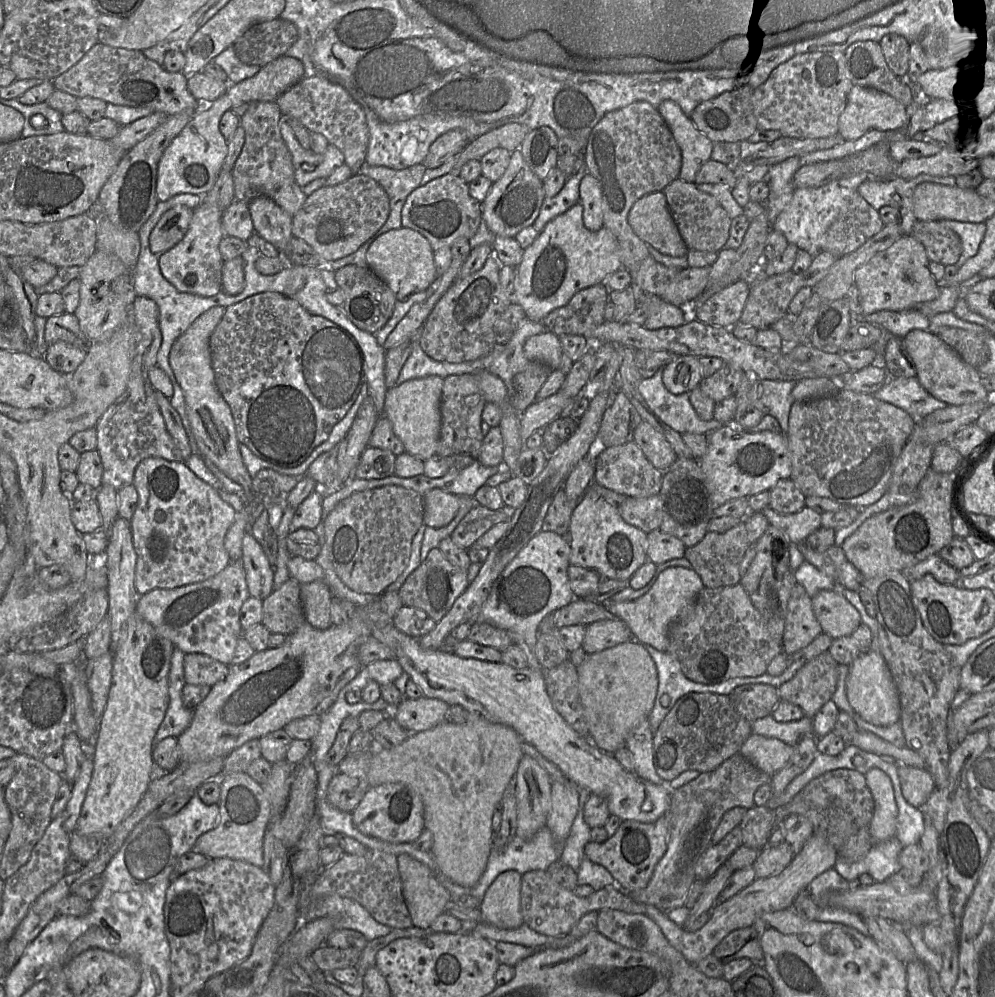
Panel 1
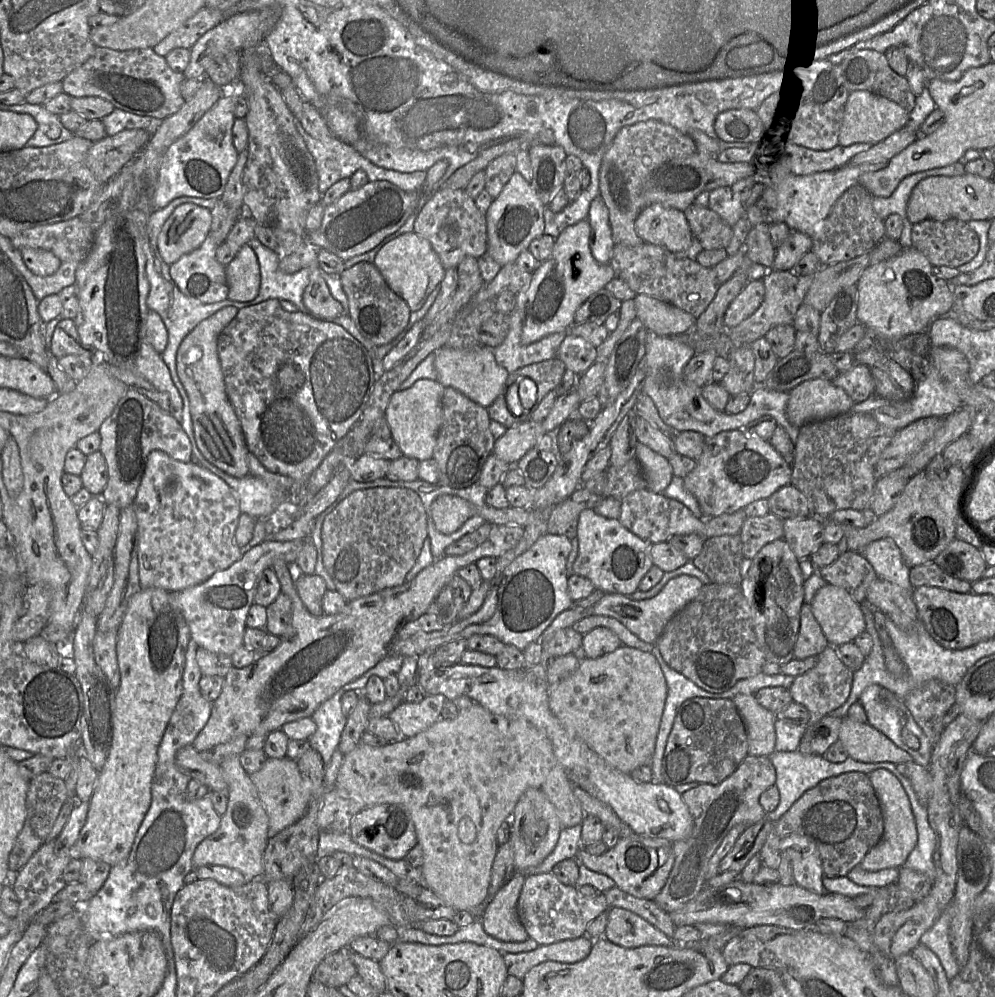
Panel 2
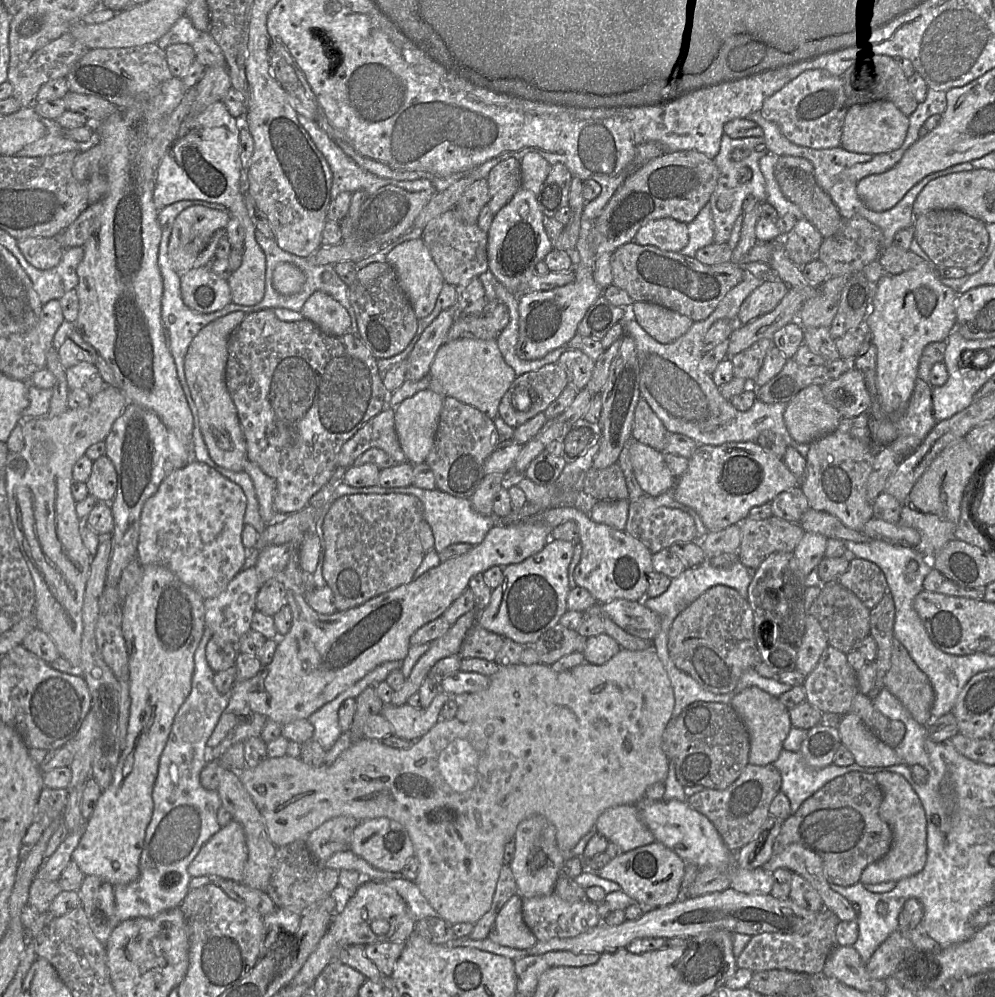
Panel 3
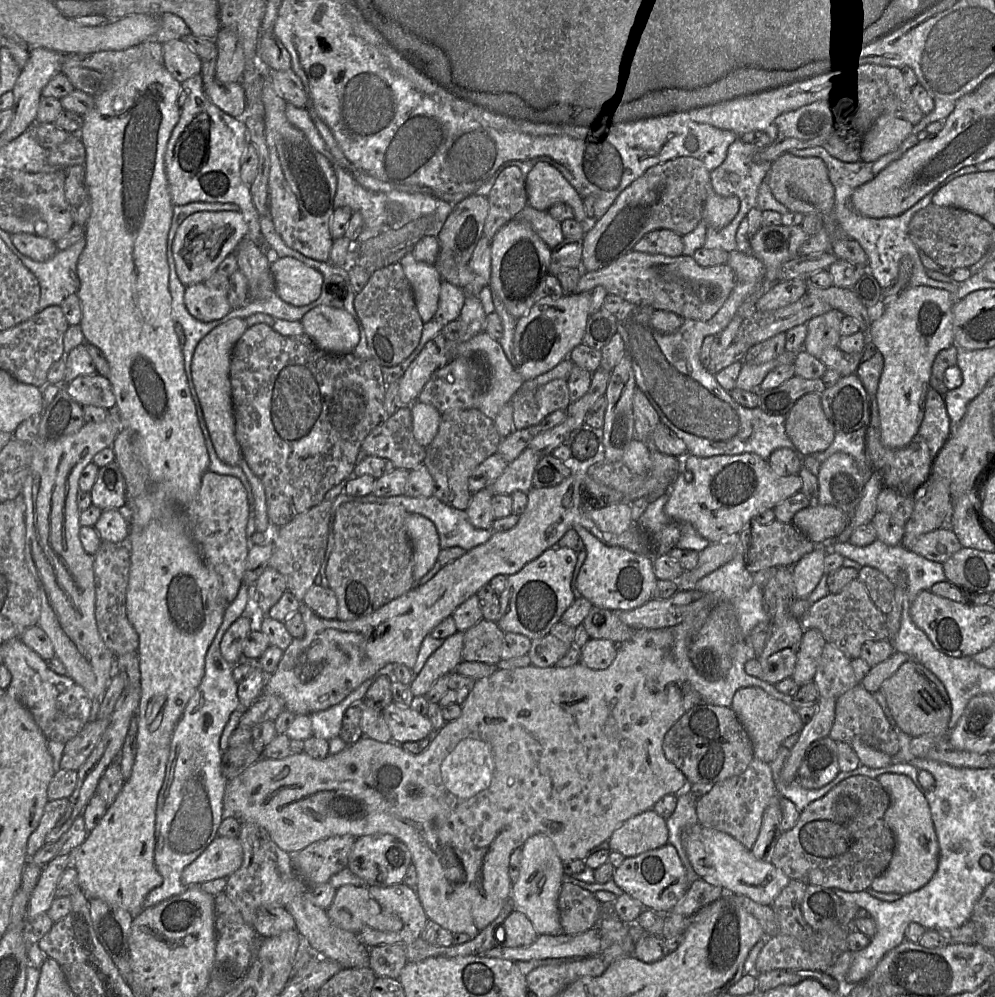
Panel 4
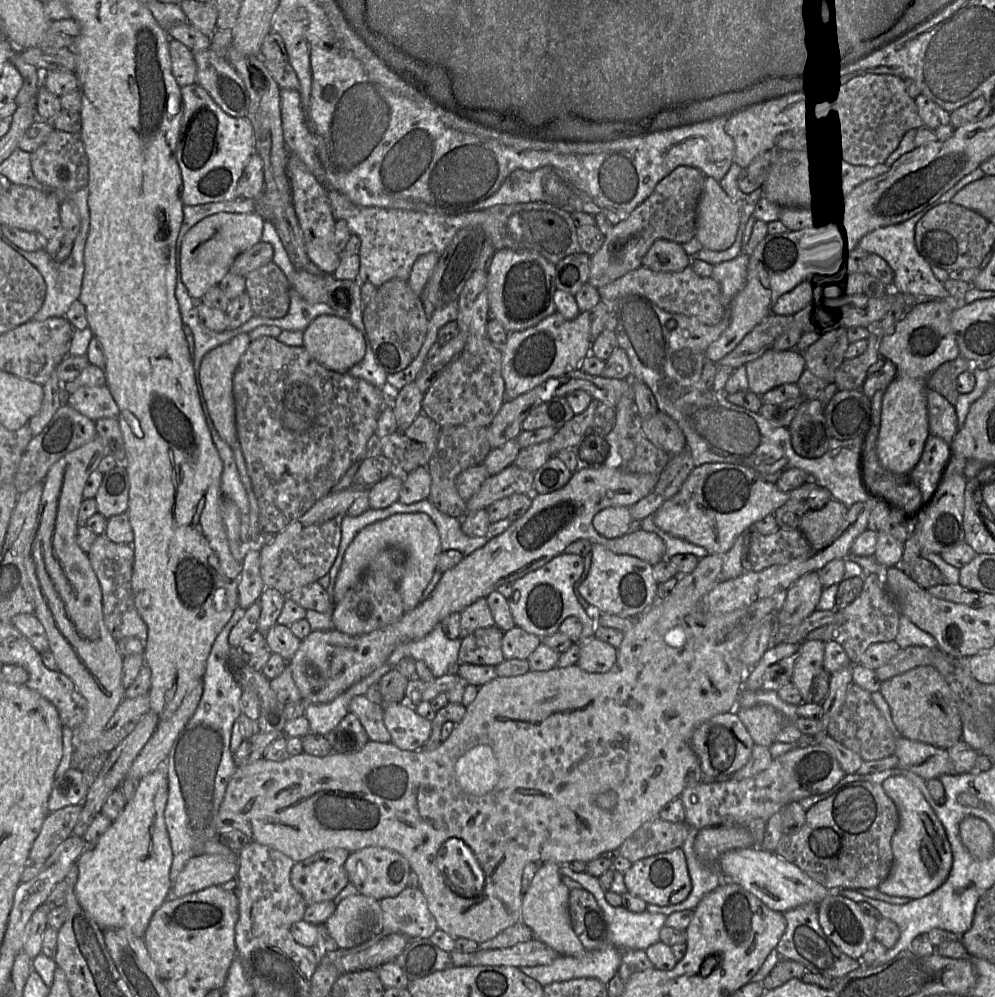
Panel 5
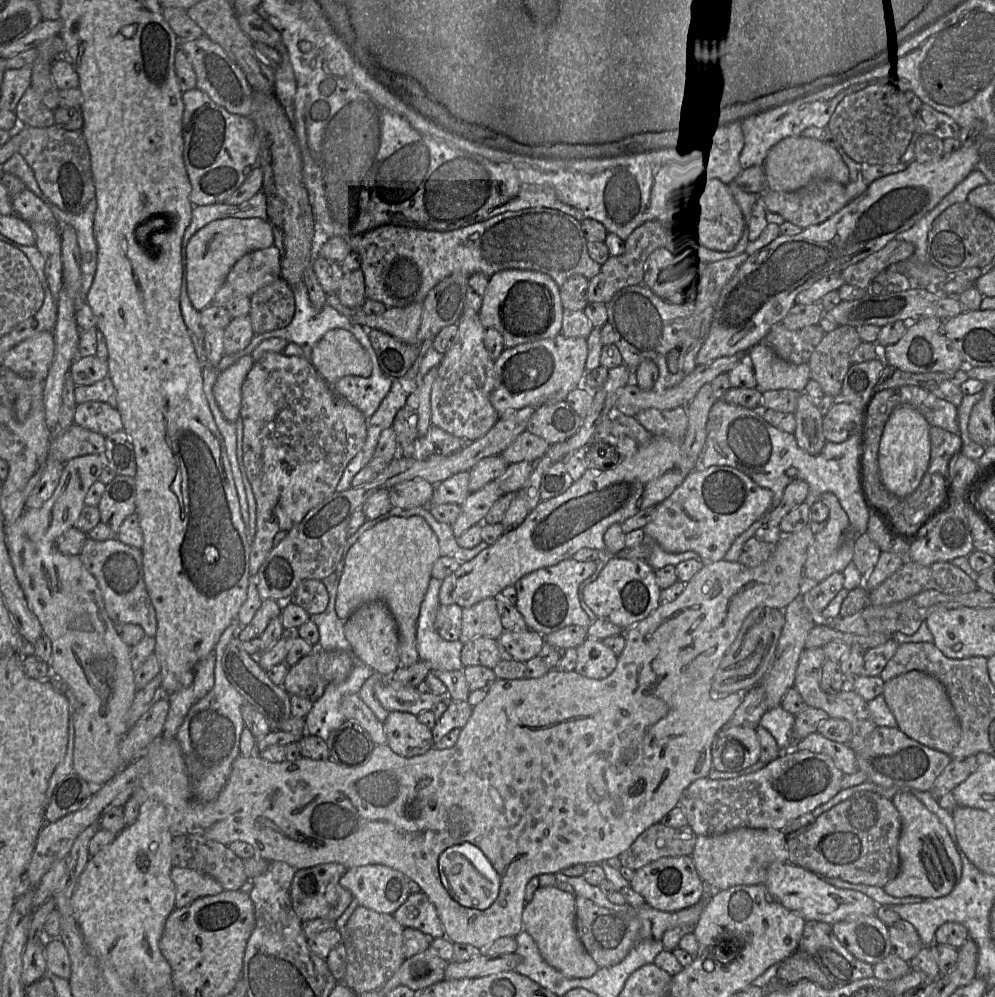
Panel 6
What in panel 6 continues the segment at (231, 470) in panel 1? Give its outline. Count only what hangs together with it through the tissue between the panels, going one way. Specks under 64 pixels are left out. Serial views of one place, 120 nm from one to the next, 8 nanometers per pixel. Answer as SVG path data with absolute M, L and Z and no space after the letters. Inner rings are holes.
M245 355L221 372L213 386L213 395L226 420L236 422L240 416L241 388L252 368L252 355Z

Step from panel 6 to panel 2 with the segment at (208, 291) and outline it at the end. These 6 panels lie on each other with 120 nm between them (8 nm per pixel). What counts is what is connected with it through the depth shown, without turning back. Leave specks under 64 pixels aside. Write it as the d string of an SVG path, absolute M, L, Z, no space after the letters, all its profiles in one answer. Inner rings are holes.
M192 203L176 207L165 221L157 240L165 263L171 265L184 254L197 249L209 235L211 222L208 208Z

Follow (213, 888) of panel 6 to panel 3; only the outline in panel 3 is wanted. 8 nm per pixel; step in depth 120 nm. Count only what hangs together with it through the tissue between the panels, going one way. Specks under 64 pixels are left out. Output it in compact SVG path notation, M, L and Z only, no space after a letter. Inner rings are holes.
M232 819L213 835L188 866L191 877L209 876L241 882L248 859L242 825Z

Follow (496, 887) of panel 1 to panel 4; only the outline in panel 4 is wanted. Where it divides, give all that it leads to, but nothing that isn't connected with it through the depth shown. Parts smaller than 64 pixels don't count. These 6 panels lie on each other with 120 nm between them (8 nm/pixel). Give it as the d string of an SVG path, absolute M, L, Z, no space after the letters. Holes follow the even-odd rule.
M513 910L500 925L493 932L494 947L526 947L538 938L532 922L520 911Z

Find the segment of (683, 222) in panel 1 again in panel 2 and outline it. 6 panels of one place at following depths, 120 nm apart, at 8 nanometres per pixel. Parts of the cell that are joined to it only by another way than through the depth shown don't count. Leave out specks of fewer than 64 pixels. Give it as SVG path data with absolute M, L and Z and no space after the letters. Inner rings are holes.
M692 203L683 211L692 236L703 250L724 248L732 238L732 227L715 211Z

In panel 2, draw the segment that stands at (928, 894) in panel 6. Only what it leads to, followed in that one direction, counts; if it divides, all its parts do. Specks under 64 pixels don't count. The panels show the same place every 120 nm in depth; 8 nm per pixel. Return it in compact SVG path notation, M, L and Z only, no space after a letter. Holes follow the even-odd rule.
M877 769L868 776L879 799L884 820L884 832L881 840L866 854L860 866L870 872L888 868L900 869L915 848L918 838L910 800L901 782L890 771Z

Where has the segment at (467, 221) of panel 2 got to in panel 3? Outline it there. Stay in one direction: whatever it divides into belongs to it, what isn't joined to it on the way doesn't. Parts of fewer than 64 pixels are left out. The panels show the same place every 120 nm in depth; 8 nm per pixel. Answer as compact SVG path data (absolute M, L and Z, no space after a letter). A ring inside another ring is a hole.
M455 209L432 219L422 230L421 238L440 270L445 283L453 286L466 284L489 269L487 255L488 235L477 224L464 221Z

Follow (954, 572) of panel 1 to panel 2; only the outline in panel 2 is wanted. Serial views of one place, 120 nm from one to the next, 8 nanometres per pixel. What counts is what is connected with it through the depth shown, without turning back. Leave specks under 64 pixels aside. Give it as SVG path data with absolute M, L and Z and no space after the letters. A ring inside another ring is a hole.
M934 561L911 568L909 579L914 588L932 586L958 593L972 593L972 583L949 575Z

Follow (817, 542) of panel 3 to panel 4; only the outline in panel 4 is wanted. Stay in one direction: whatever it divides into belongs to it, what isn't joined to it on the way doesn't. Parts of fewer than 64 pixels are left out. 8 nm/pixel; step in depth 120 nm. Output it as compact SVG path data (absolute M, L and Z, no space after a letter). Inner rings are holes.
M816 545L814 550L802 557L792 568L796 599L808 598L825 574L826 546Z

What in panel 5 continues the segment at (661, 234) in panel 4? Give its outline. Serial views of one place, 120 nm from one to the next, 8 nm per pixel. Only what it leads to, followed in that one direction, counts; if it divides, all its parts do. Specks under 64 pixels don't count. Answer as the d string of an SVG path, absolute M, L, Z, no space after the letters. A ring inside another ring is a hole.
M666 239L655 240L643 257L642 265L655 272L680 272L691 258L682 244Z

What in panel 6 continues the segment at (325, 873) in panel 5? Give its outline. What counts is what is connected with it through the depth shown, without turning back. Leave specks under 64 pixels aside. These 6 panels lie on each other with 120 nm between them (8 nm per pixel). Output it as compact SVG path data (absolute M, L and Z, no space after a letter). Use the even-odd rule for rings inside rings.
M325 863L297 870L292 880L290 897L293 910L302 922L317 918L336 921L341 916L353 900L351 892L339 883L346 870L339 863Z

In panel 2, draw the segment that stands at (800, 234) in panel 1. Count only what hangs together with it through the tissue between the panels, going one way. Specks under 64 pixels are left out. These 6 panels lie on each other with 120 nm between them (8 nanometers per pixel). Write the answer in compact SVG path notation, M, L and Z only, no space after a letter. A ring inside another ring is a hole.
M880 162L880 163L865 163L865 164L860 164L860 165L856 165L856 166L852 166L852 165L845 165L839 169L836 170L832 170L832 171L823 171L823 172L817 172L817 173L813 173L810 175L801 175L801 176L791 176L788 178L785 178L779 185L778 188L778 193L777 193L777 204L776 207L774 209L770 209L770 215L767 217L767 223L769 223L769 230L770 230L770 225L772 223L777 223L777 222L784 222L786 223L791 230L796 230L796 231L800 231L803 232L807 235L809 235L812 239L816 238L817 236L820 236L820 230L824 225L825 220L829 217L829 215L831 214L835 204L837 203L837 201L839 200L839 198L852 186L858 184L859 179L862 175L869 173L869 172L876 172L878 170L883 169L884 167L886 167L888 164L888 162Z

